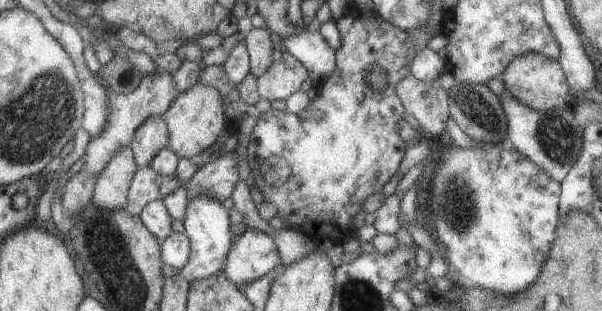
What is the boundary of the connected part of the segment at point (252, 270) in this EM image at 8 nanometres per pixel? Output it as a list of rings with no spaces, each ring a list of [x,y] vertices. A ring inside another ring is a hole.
[[[247,227],[228,253],[223,273],[239,288],[268,274],[278,263],[276,241],[264,231]]]

